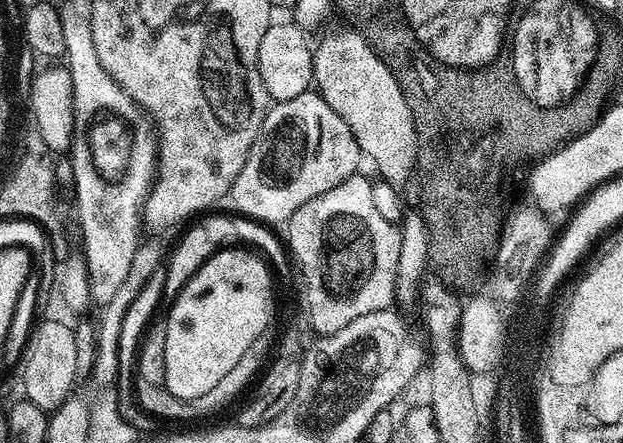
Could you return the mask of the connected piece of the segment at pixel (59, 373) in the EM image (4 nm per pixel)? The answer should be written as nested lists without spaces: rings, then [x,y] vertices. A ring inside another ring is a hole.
[[[45,318],[40,323],[22,351],[22,387],[26,390],[24,397],[32,401],[32,405],[40,405],[40,409],[53,413],[71,398],[70,390],[76,387],[75,328]]]

